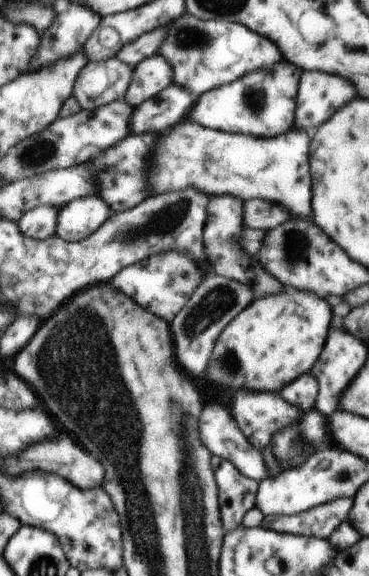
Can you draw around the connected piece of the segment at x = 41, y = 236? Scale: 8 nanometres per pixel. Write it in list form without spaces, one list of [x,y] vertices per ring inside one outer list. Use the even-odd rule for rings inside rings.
[[[37,206],[17,222],[20,232],[36,240],[46,240],[56,235],[57,209],[55,206]]]

